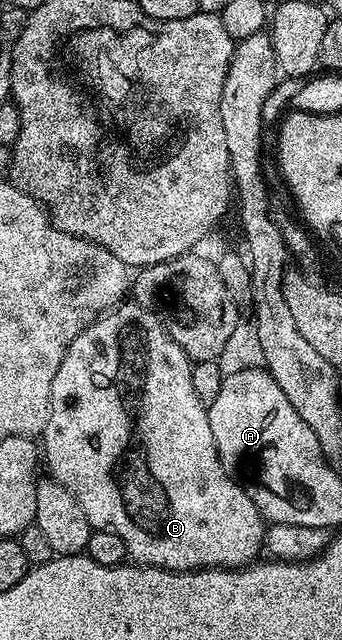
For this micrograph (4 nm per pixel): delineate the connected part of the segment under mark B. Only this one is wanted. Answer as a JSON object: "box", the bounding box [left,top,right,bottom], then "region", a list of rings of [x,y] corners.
{"box":[43,303,267,573],"region":[[[122,303],[115,309],[92,321],[83,332],[67,347],[55,379],[51,379],[51,403],[49,418],[43,434],[43,465],[48,476],[63,483],[71,495],[83,507],[93,529],[115,531],[127,547],[129,557],[139,565],[153,565],[156,569],[174,569],[177,573],[190,573],[193,569],[240,569],[252,565],[262,556],[265,547],[267,522],[261,512],[251,503],[247,491],[223,467],[215,447],[215,435],[211,435],[209,410],[195,396],[195,387],[191,383],[191,371],[194,362],[175,343],[172,332],[161,323],[154,310],[145,309],[136,303]]]}

